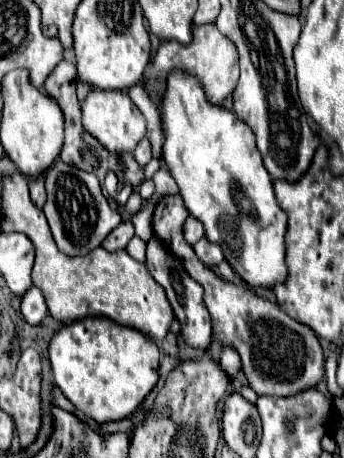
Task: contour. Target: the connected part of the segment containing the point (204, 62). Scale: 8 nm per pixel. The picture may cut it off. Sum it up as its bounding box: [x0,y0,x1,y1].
[145,23,241,103]

